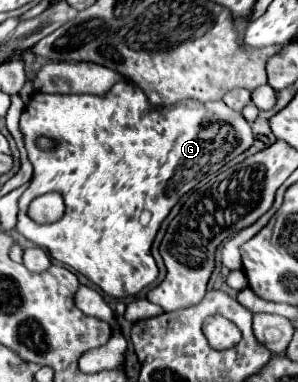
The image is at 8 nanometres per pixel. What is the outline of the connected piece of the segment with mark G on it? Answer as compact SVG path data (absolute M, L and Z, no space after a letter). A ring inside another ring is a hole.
M126 80L114 84L108 96L98 100L98 104L96 98L34 92L22 112L20 132L24 134L24 144L34 174L28 190L18 202L20 214L16 230L36 246L46 248L52 258L84 274L90 282L114 298L134 296L156 280L158 268L150 254L150 246L162 220L170 214L174 204L208 172L220 170L232 158L244 154L256 140L252 126L246 122L242 112L228 108L222 100L186 100L176 106L158 108L148 102L146 94L138 86ZM38 136L48 136L56 140L58 146L50 152L44 152L36 146ZM48 192L62 194L66 212L58 222L38 224L28 216L28 206L34 198ZM144 212L150 214L148 222L142 220Z

